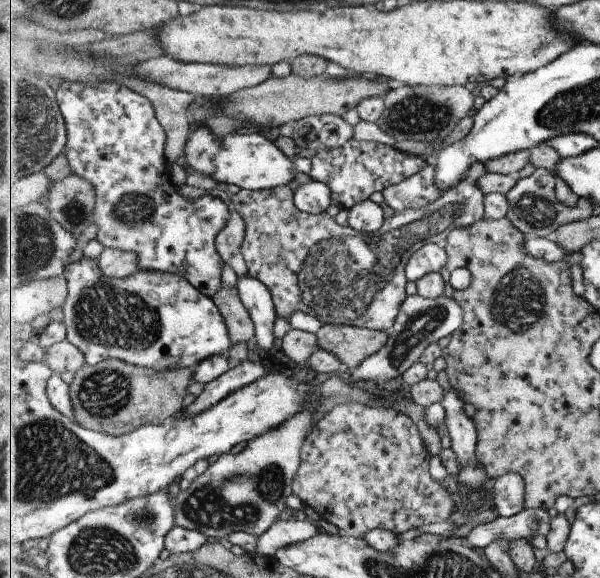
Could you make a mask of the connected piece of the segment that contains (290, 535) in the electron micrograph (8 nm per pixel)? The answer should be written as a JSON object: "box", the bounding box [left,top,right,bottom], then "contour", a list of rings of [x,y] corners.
{"box":[256,516,320,557],"contour":[[[282,516],[275,525],[268,529],[267,533],[259,538],[256,554],[274,557],[280,548],[308,540],[320,531],[318,525],[312,520],[302,517],[299,520],[287,520]]]}

